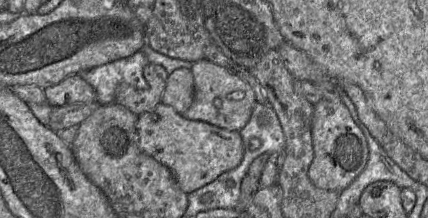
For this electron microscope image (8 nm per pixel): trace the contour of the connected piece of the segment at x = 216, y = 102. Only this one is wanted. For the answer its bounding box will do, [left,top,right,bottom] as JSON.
[182,58,256,131]

